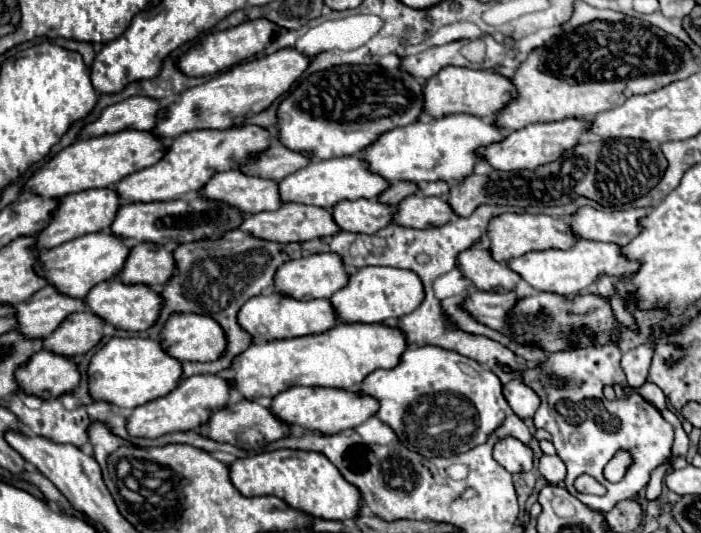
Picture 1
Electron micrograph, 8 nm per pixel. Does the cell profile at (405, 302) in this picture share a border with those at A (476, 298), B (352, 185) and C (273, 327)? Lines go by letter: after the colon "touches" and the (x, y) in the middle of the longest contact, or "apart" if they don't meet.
A: apart
B: apart
C: touches (332, 310)

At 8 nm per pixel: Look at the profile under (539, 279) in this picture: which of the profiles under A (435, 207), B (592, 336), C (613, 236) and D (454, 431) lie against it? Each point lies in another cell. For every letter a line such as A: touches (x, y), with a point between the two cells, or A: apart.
A: apart
B: touches (563, 294)
C: touches (599, 241)
D: apart

